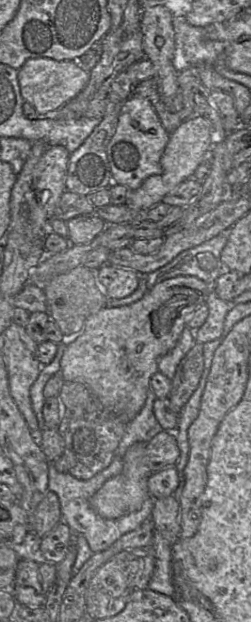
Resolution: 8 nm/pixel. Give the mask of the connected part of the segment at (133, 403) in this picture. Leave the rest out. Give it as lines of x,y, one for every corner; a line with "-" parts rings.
177,276
171,279
164,280
151,289
148,289
144,296
131,304
119,306
119,307
107,307
105,306
97,313
89,316
83,328
76,333
78,337
71,341
66,347
63,353
60,368
62,377
65,381
77,382
84,385
104,406
104,408
115,418
122,421
123,423
130,423
137,414
143,408
148,391
150,390
150,380
152,376
158,372
158,360
172,350
177,344
182,331
186,327
186,321
188,317
202,304
205,302
206,297
210,291
211,286
195,276

